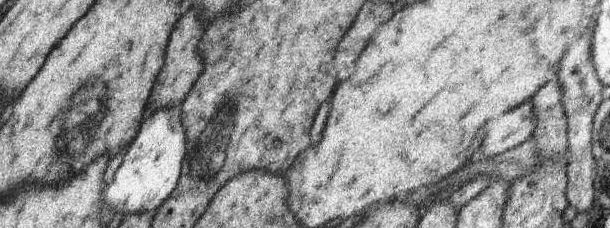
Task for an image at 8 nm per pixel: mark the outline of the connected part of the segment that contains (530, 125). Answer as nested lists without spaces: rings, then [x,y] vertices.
[[[527,101],[514,110],[503,112],[485,126],[478,154],[491,159],[530,139],[535,130],[535,110]]]

